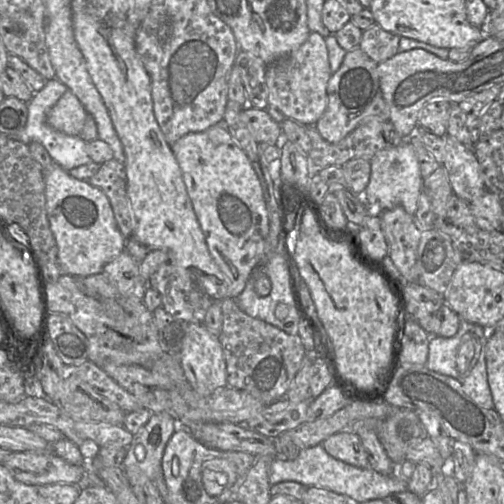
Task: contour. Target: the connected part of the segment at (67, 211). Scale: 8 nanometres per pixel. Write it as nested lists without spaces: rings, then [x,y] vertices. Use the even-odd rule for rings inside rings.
[[[31,143],[29,147],[45,176],[46,211],[58,248],[61,275],[84,278],[102,273],[106,264],[124,252],[127,241],[118,229],[109,199],[89,182],[73,178],[55,164],[40,143]]]

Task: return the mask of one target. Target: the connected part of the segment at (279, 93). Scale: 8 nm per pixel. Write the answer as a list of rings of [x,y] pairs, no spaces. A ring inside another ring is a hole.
[[[311,32],[298,49],[267,65],[265,81],[268,104],[278,109],[286,118],[304,126],[315,125],[327,107],[327,85],[332,74],[325,38]]]

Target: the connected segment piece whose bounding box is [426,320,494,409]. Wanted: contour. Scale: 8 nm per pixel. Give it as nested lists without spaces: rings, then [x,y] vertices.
[[[461,320],[460,327],[453,337],[432,336],[426,367],[440,374],[456,378],[476,402],[486,408],[493,409],[484,352],[488,332],[488,329]]]

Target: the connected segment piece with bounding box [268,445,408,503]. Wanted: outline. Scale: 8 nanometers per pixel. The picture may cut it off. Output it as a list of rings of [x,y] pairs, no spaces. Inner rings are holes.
[[[322,445],[301,449],[292,460],[283,461],[275,457],[269,466],[268,478],[271,486],[282,481],[296,481],[305,487],[325,488],[346,496],[351,503],[384,499],[408,490],[404,478],[345,463],[330,456]]]

